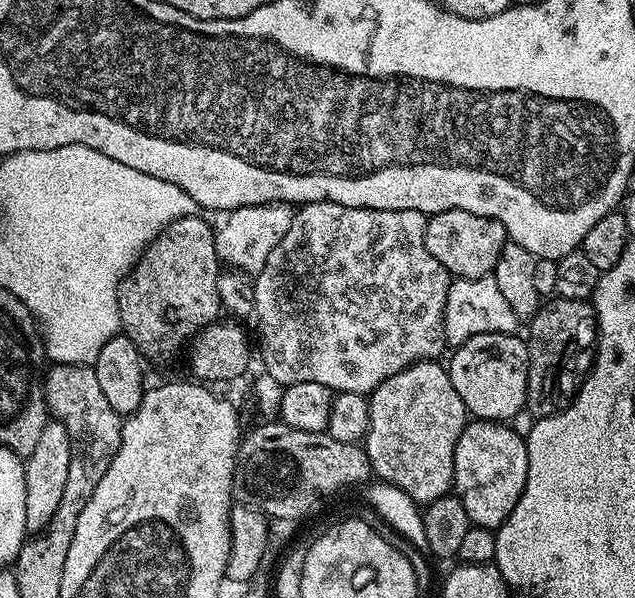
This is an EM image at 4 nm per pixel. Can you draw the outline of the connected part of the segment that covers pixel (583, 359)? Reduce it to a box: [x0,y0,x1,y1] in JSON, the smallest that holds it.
[526,299,598,418]

